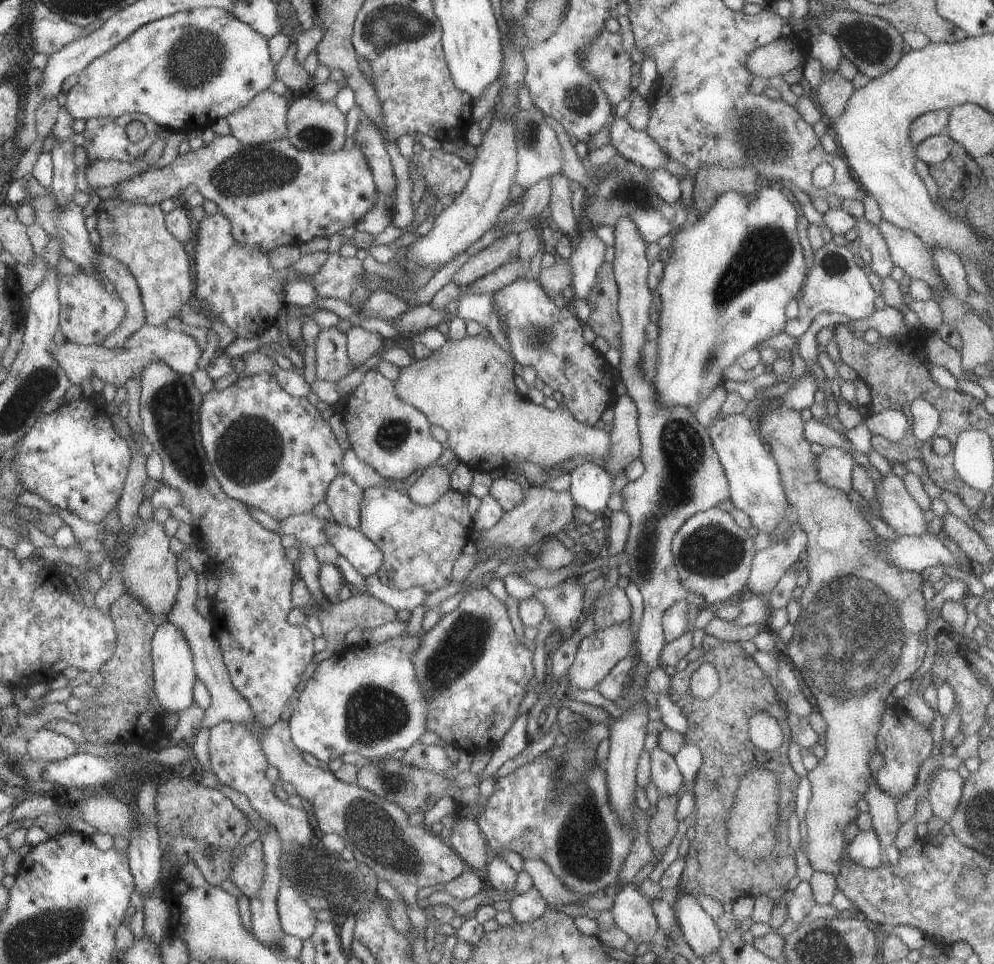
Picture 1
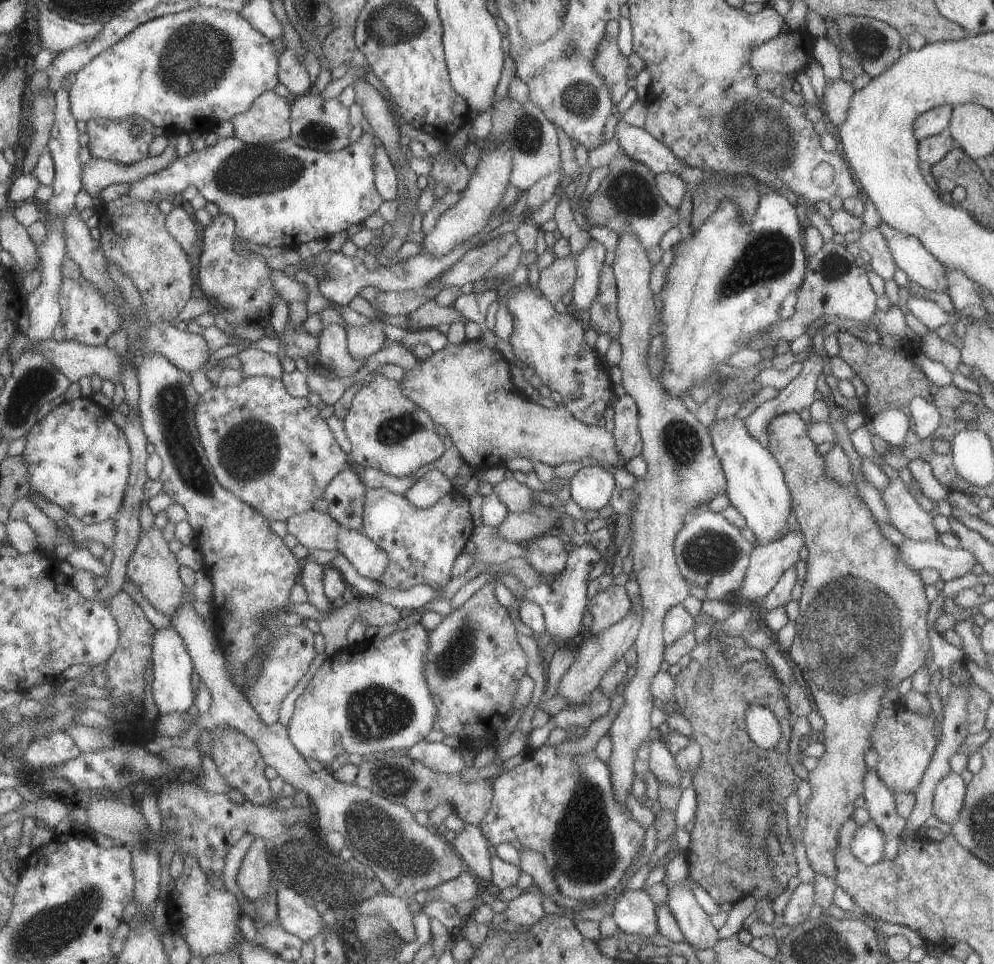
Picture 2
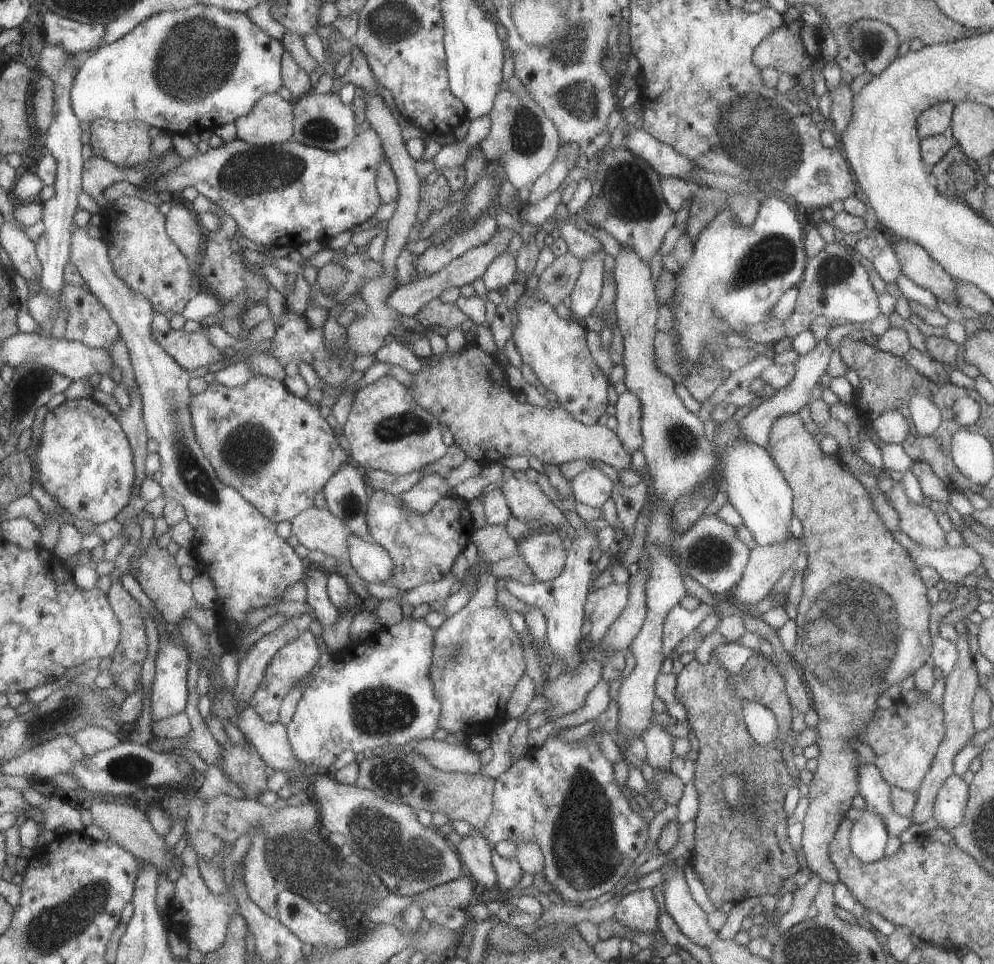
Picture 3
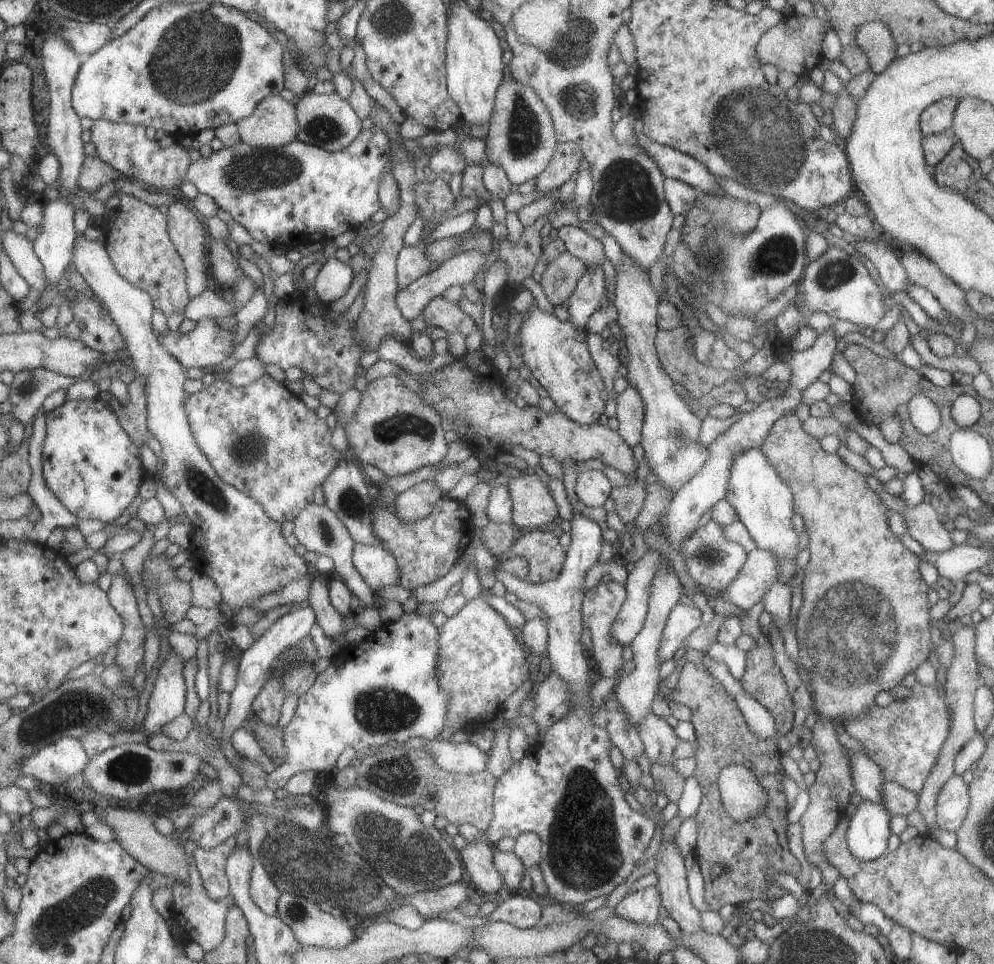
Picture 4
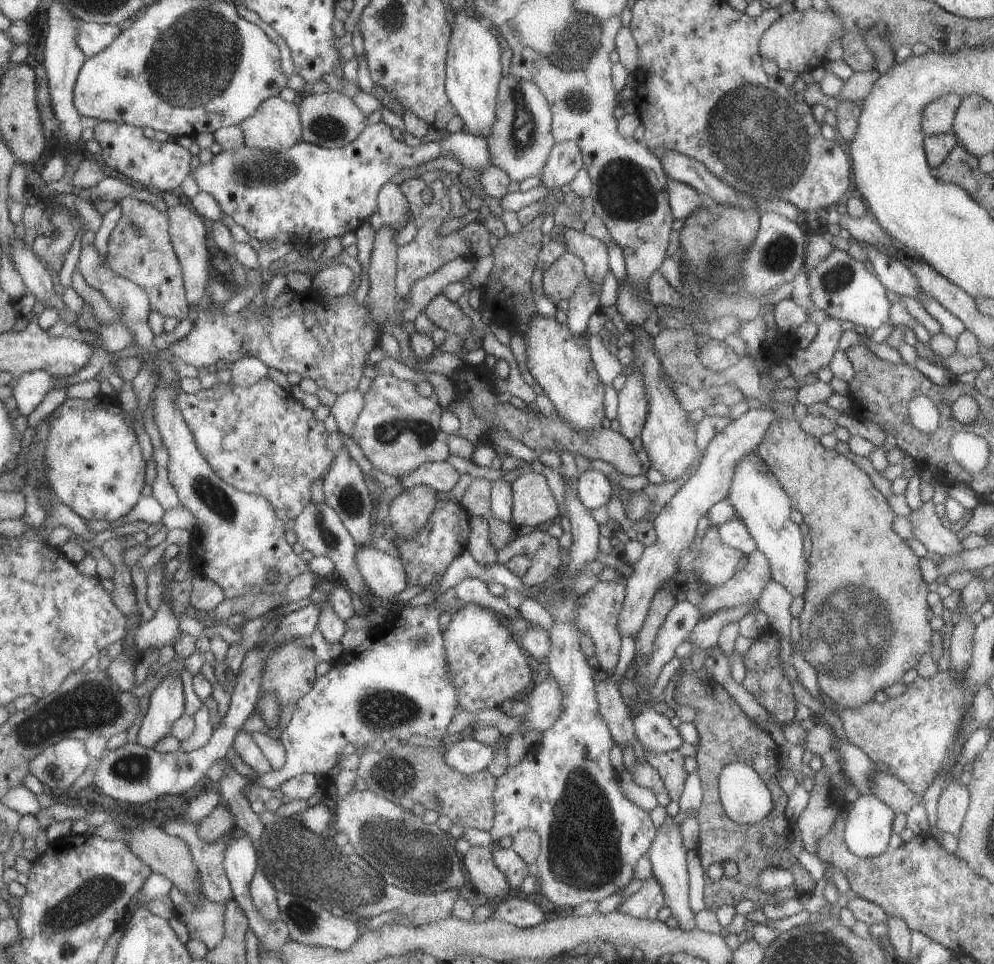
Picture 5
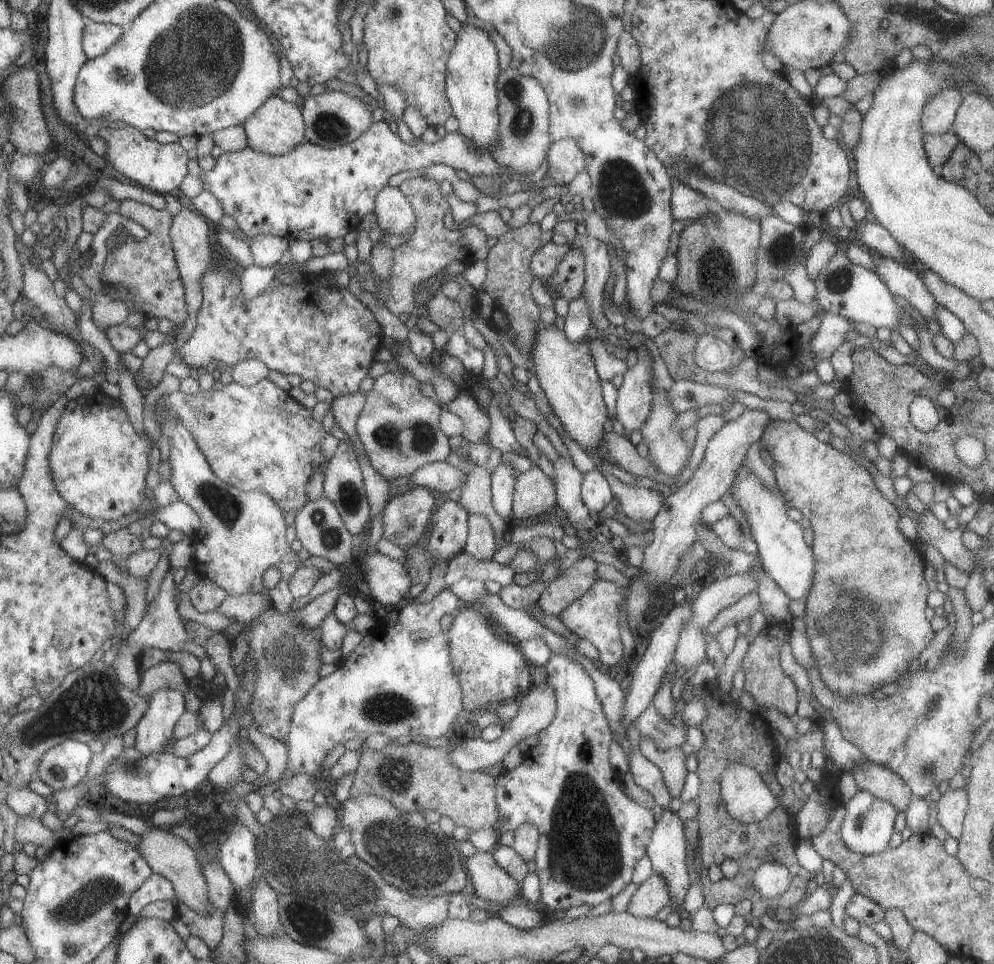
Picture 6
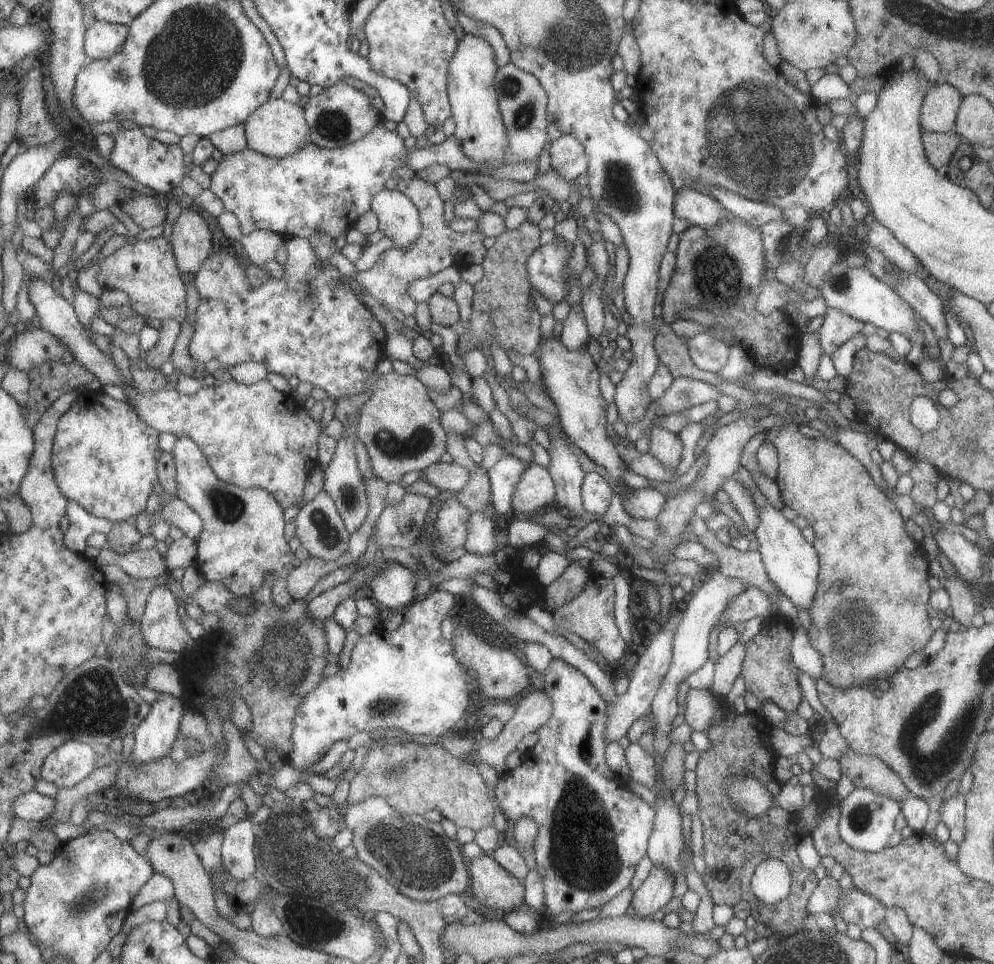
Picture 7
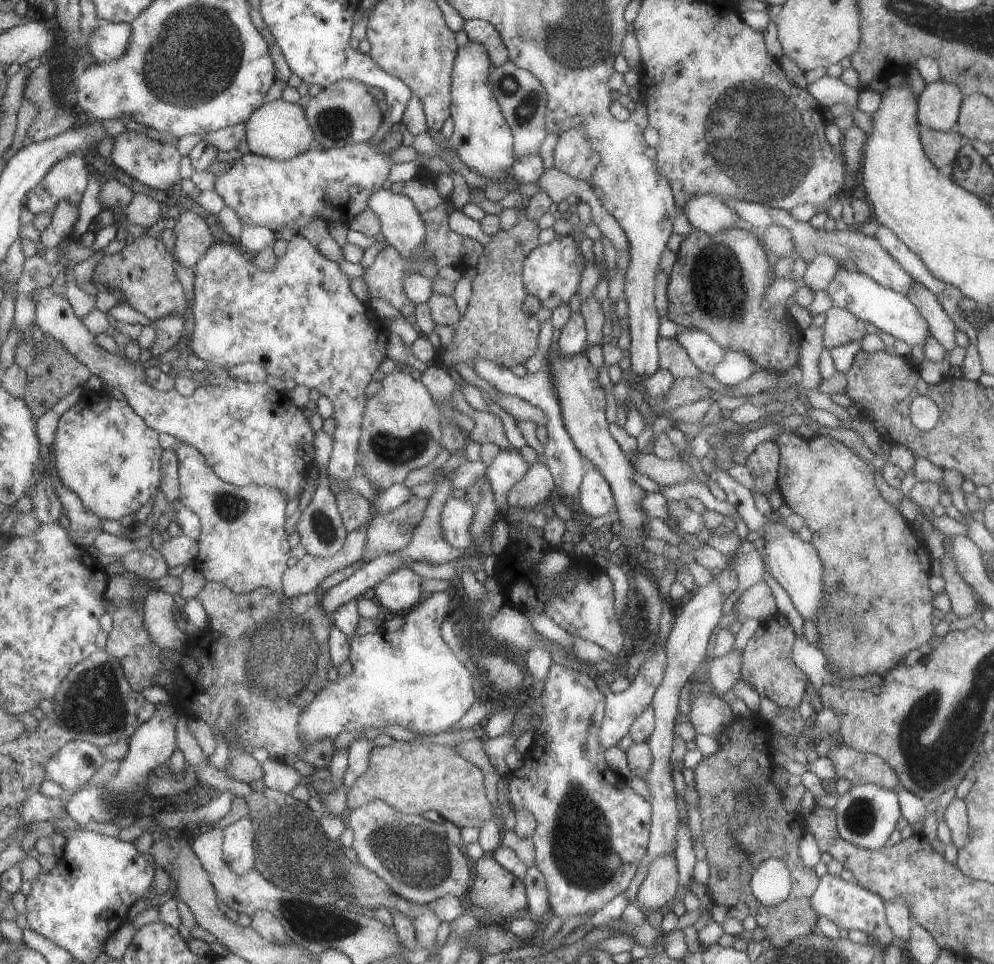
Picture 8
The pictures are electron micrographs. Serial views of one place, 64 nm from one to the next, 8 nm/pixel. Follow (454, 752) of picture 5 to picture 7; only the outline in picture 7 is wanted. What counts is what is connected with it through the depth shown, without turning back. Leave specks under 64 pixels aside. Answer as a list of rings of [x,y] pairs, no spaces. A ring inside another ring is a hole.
[[[536,690],[516,705],[511,720],[505,722],[504,729],[494,739],[477,736],[476,753],[468,759],[473,763],[481,761],[496,769],[499,776],[509,771],[506,758],[516,749],[517,744],[532,732],[537,732],[551,716],[551,701],[543,690]]]

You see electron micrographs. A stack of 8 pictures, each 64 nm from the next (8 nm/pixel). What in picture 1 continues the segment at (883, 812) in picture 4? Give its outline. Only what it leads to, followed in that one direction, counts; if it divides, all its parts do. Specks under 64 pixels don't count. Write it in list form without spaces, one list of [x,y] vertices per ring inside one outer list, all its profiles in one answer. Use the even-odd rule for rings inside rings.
[[[874,829],[868,830],[868,832],[859,830],[849,842],[847,855],[852,862],[860,864],[864,868],[874,868],[885,861],[884,853],[880,848],[878,836],[874,834]]]

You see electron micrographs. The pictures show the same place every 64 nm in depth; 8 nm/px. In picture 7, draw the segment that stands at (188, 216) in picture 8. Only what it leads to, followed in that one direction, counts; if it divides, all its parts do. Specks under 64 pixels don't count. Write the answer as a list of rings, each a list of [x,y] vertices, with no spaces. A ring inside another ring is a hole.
[[[196,207],[192,209],[183,210],[183,213],[175,222],[173,226],[173,236],[172,244],[175,249],[175,256],[177,257],[177,262],[180,271],[183,274],[192,274],[193,278],[190,278],[190,283],[188,284],[189,294],[188,294],[188,305],[189,305],[189,318],[183,327],[182,335],[178,340],[177,346],[175,347],[175,352],[171,361],[173,365],[177,368],[178,372],[186,375],[198,376],[196,370],[194,370],[194,364],[192,362],[191,354],[191,343],[195,336],[195,325],[197,324],[197,311],[201,306],[201,295],[195,286],[195,278],[199,271],[201,270],[202,264],[213,256],[214,254],[214,234],[212,234],[212,228],[207,220],[202,216],[200,210]]]

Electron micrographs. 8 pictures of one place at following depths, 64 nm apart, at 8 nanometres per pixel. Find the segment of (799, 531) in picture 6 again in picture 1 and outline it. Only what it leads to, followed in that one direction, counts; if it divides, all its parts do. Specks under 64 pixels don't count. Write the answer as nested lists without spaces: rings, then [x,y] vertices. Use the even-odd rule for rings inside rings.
[[[718,413],[707,429],[723,466],[732,504],[750,518],[750,524],[756,530],[772,535],[776,526],[787,516],[789,502],[780,482],[778,465],[754,430],[750,417],[744,414],[720,416]]]

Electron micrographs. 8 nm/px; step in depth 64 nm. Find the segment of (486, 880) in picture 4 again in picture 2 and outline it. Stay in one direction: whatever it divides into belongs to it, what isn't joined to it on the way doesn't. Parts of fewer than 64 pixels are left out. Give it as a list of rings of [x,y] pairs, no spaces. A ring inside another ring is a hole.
[[[468,824],[464,832],[457,833],[456,839],[452,843],[480,880],[486,882],[486,880],[492,879],[490,844],[478,824]]]

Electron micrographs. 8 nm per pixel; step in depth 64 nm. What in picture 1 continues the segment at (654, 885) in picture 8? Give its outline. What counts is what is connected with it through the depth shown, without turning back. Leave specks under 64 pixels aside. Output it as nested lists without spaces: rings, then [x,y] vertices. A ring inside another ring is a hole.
[[[630,882],[615,896],[611,909],[614,924],[626,932],[638,946],[651,943],[658,932],[659,926],[650,902]]]

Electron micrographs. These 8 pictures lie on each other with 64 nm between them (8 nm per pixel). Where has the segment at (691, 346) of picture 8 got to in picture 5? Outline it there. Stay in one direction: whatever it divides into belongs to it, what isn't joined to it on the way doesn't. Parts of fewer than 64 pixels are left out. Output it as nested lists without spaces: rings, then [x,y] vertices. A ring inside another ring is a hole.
[[[723,338],[704,340],[697,352],[697,358],[704,368],[712,371],[724,371],[739,362],[736,352]]]

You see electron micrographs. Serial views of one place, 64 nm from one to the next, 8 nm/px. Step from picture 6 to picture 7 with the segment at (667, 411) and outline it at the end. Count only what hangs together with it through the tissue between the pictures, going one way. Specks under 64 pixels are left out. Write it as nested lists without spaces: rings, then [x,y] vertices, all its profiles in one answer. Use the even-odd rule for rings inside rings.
[[[658,418],[650,424],[652,433],[649,454],[654,456],[661,464],[676,470],[681,461],[683,444],[676,434],[669,432],[661,426],[654,426]]]

